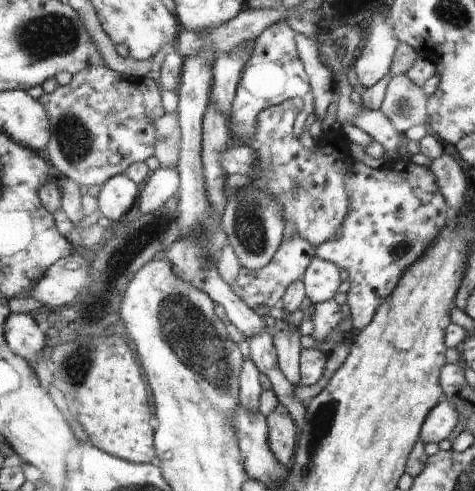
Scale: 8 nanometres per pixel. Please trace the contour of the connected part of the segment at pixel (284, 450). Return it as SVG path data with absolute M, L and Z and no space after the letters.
M279 403L266 417L266 423L270 451L280 464L289 468L293 464L298 438L290 412Z

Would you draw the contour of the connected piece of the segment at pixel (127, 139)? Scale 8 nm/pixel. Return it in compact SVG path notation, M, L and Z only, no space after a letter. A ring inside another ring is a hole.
M107 65L84 69L74 75L66 86L58 86L52 94L39 99L47 110L51 136L45 153L58 175L74 180L79 186L103 186L112 176L125 173L133 163L146 162L155 154L156 123L163 118L160 90L154 80L125 76Z

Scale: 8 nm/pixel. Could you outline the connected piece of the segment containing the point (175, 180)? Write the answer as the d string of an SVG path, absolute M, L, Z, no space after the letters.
M160 167L154 174L150 174L136 203L136 206L140 204L138 212L148 214L152 210L158 210L168 198L177 195L179 181L177 168Z

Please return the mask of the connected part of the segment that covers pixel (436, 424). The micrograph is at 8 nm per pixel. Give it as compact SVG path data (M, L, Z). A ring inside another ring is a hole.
M446 401L436 404L424 420L420 432L420 441L426 444L439 444L448 439L458 424L458 412Z

